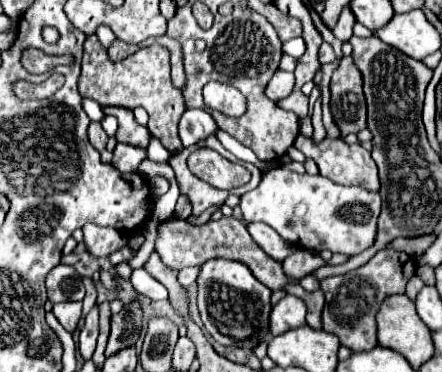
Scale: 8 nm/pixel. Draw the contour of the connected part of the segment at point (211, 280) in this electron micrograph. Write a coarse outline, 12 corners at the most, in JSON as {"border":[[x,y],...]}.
{"border":[[213,258],[199,312],[223,346],[269,340],[271,290],[247,266]]}

